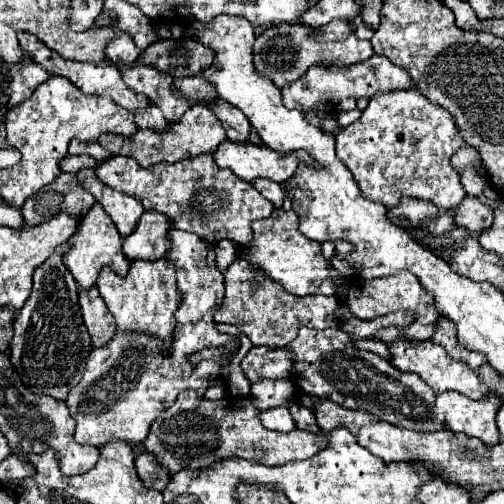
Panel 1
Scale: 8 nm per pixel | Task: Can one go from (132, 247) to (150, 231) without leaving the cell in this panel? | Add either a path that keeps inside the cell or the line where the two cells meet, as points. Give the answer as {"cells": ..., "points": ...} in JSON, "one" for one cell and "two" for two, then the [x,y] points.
{"cells":"one","points":[[142,238]]}

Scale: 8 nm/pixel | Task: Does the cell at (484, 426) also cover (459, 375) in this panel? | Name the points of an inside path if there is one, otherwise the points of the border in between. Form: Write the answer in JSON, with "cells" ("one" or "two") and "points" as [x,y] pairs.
{"cells":"two","points":[[438,395],[448,391],[457,391],[473,400],[478,400],[484,398],[487,392]]}

